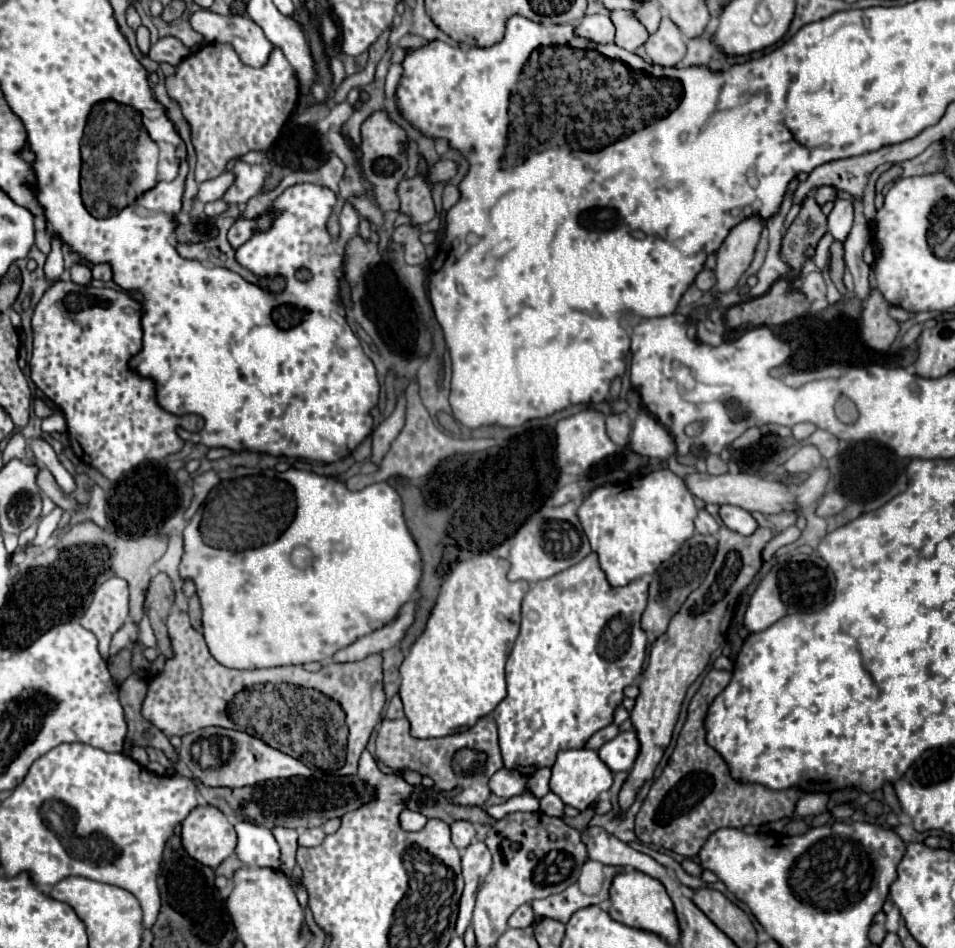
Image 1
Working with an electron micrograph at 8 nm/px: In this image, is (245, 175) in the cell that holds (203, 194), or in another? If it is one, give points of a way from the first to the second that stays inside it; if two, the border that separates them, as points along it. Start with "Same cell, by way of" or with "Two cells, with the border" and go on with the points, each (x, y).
Two cells, with the border (222, 199), (222, 196), (226, 193), (226, 190), (228, 190), (228, 188), (234, 183), (235, 176), (232, 171)

